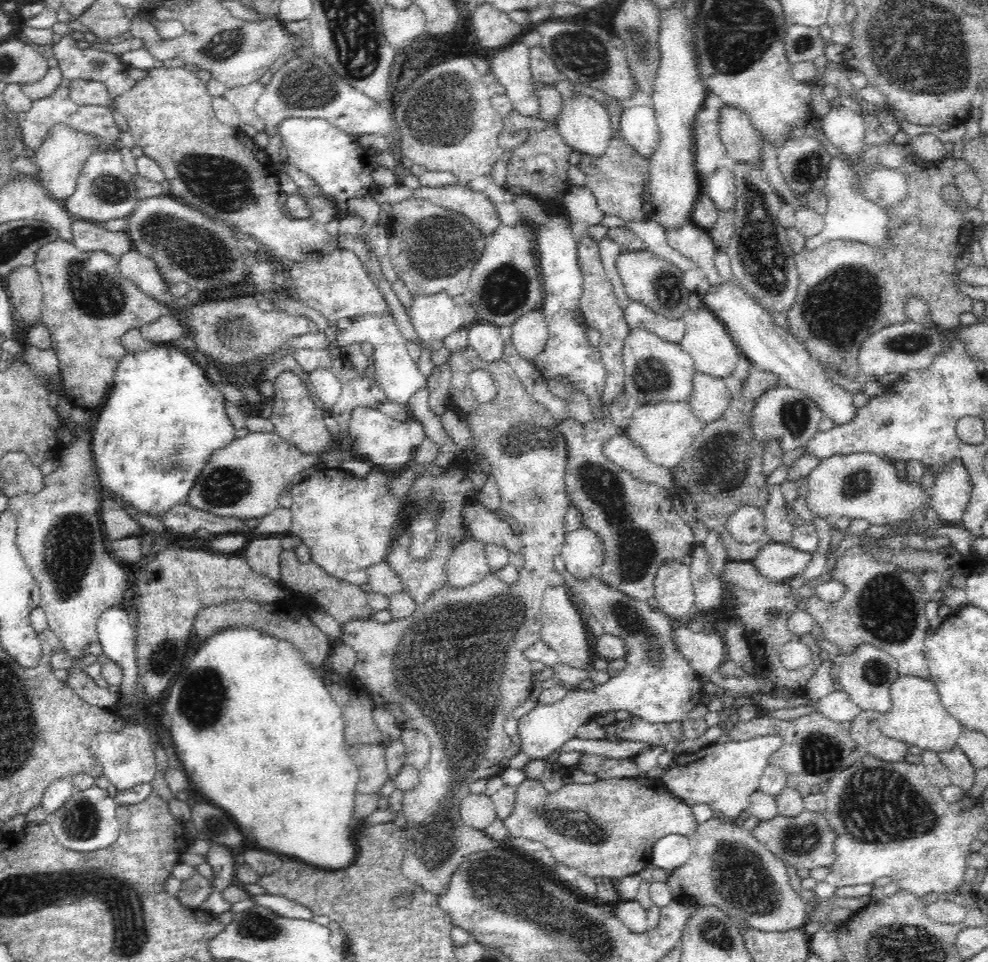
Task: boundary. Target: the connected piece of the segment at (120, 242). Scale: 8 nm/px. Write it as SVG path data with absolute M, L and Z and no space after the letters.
M72 218L72 238L76 248L82 252L108 252L118 258L134 248L126 230L108 232L104 230L104 224L88 222L88 220Z

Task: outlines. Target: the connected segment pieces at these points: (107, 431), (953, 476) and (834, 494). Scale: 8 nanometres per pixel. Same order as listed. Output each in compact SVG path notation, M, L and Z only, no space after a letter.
M154 344L150 350L126 354L114 374L108 402L92 428L92 456L102 494L156 520L162 520L176 504L186 504L196 478L208 460L212 460L212 454L228 448L234 440L234 430L222 408L224 400L226 398L204 378L196 362L182 350L176 350L176 346Z
M952 460L936 476L932 490L932 510L946 526L964 526L964 514L972 498L972 476L960 460Z
M850 454L832 456L822 460L808 476L808 494L804 496L806 508L814 518L826 518L830 524L842 518L864 518L876 526L888 526L888 522L908 518L918 506L926 506L920 498L918 486L898 482L896 466L876 454Z

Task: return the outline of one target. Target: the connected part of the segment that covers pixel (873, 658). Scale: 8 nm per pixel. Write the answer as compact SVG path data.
M862 644L852 654L844 654L844 662L840 666L840 676L836 682L840 682L840 692L846 692L850 700L862 710L862 712L880 712L886 714L892 708L892 684L900 678L900 662L892 658L886 650L876 648L872 644Z

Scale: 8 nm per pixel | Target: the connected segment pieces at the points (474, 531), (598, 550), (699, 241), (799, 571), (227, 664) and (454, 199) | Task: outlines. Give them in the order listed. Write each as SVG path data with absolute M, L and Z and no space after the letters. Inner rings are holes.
M474 502L464 508L462 516L464 516L464 526L474 540L482 540L482 544L502 546L510 554L522 554L524 546L520 536L512 532L510 524L500 514L494 514L484 504Z
M584 528L566 534L562 554L566 570L578 580L590 580L592 576L600 578L600 568L604 564L604 544L598 534Z
M688 222L678 230L666 228L666 240L674 250L694 260L700 268L714 268L714 256L718 252L718 246L714 244L708 230L696 228L694 222Z
M766 544L758 556L748 560L756 572L770 580L772 584L788 584L794 576L802 576L806 564L812 560L812 554L788 548L782 544Z
M236 626L226 628L222 632L216 632L212 638L196 642L196 648L186 662L186 668L182 668L182 676L174 680L174 686L170 688L170 694L166 698L164 710L168 712L168 718L172 718L172 742L176 746L176 752L182 760L182 770L186 776L190 776L192 784L204 794L204 800L210 804L216 804L220 810L224 810L236 824L246 830L250 828L254 834L254 842L260 846L260 850L268 848L278 854L286 854L286 858L300 858L300 862L310 862L316 866L328 866L330 870L342 870L348 868L356 860L356 844L354 838L350 838L350 814L354 812L354 800L356 800L356 788L360 782L360 772L356 768L356 762L348 754L346 748L346 722L344 722L344 710L336 704L330 690L324 684L324 678L320 672L316 672L318 666L308 664L302 650L298 650L292 642L264 634L256 628Z
M396 184L396 186L388 186L388 188L380 188L380 190L376 190L376 192L372 192L374 194L374 198L380 202L380 204L398 204L398 202L402 202L402 200L406 200L406 198L418 198L418 200L428 200L428 202L432 202L432 204L438 204L438 206L442 206L442 208L448 208L448 210L454 210L454 212L460 212L460 214L464 214L468 220L472 220L474 222L474 226L478 228L478 230L482 230L482 234L492 234L492 232L496 232L496 228L500 228L502 226L502 222L500 222L500 214L496 212L496 206L494 204L490 204L490 200L486 198L486 194L482 194L482 192L474 192L474 190L470 190L468 186L458 186L458 184L446 184L446 186L440 186L440 188L428 188L428 186L418 186L418 188L406 188L404 184Z

